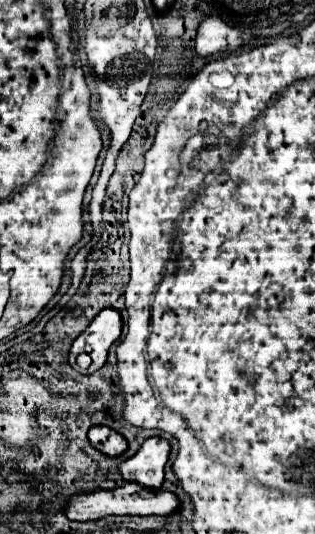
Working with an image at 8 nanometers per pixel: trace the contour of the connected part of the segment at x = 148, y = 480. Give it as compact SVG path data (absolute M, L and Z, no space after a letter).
M147 438L139 452L125 460L119 470L127 482L135 482L145 488L161 488L163 468L169 460L171 446L165 438Z

